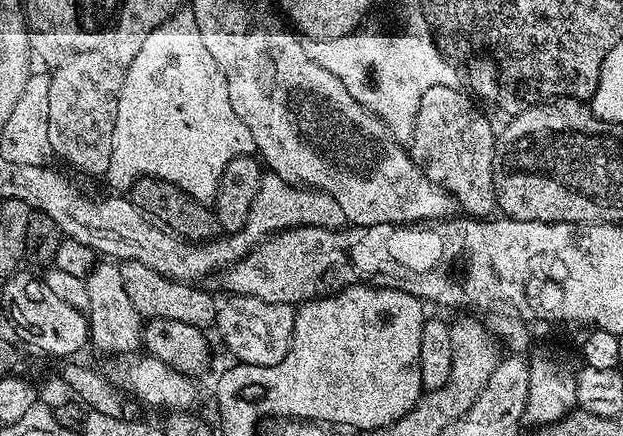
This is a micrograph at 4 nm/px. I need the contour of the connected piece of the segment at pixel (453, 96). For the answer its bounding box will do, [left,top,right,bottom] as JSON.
[408,87,497,220]

